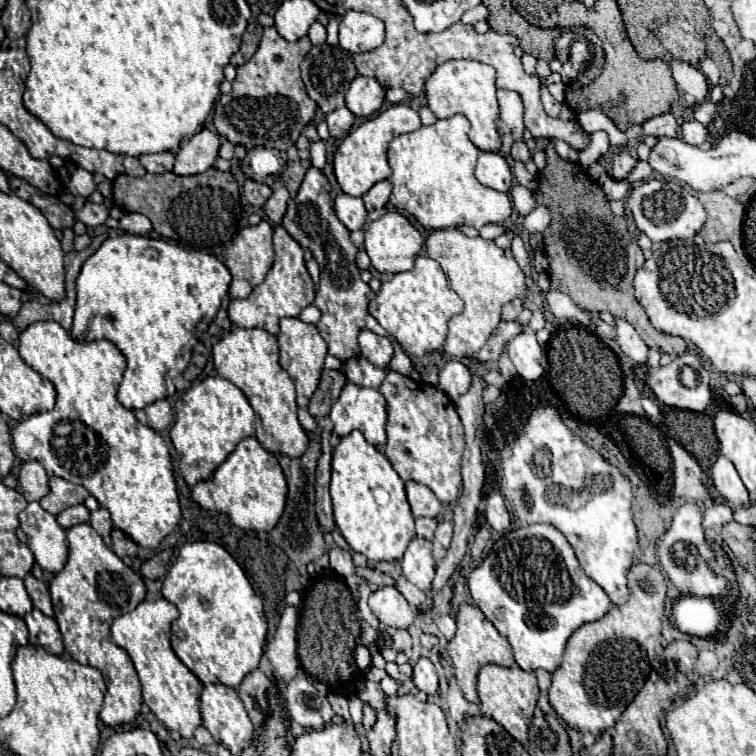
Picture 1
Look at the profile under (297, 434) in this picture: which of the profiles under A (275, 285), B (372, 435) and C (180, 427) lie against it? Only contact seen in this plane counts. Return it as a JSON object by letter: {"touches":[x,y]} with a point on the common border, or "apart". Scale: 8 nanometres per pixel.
{"A":{"touches":[256,327]},"B":"apart","C":{"touches":[243,395]}}

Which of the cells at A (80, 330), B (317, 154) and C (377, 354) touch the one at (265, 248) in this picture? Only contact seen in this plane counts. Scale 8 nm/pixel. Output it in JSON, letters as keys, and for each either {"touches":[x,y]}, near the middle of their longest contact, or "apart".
{"A":{"touches":[230,277]},"B":"apart","C":"apart"}

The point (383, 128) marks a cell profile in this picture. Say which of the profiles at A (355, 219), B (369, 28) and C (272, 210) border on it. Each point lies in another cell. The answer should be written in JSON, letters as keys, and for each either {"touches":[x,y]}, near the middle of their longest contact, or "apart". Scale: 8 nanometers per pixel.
{"A":{"touches":[357,196]},"B":"apart","C":"apart"}

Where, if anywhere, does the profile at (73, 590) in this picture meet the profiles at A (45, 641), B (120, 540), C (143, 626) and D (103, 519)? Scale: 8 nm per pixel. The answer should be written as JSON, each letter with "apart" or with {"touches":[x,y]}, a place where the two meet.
{"A":{"touches":[61,634]},"B":{"touches":[115,552]},"C":{"touches":[125,649]},"D":{"touches":[99,534]}}

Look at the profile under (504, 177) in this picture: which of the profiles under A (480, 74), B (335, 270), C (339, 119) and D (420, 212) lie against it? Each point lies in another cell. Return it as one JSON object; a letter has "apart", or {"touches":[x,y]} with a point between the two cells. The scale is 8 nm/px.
{"A":{"touches":[489,151]},"B":"apart","C":"apart","D":{"touches":[491,188]}}

